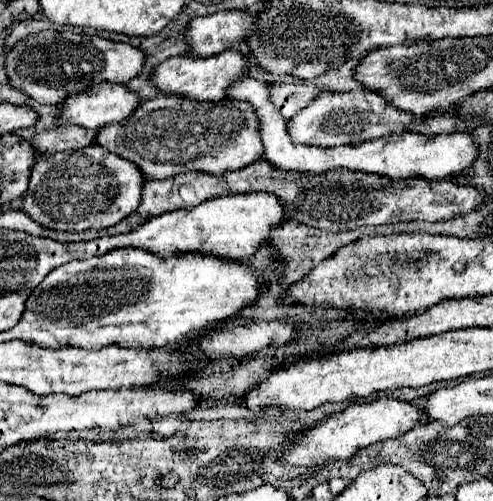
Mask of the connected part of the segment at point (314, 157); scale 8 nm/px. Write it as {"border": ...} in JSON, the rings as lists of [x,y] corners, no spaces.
{"border":[[[253,78],[235,80],[225,90],[227,100],[249,102],[259,118],[259,136],[263,142],[263,158],[281,172],[329,172],[337,168],[357,170],[365,174],[377,174],[389,180],[407,180],[407,178],[427,178],[427,180],[443,180],[449,176],[461,174],[477,156],[477,144],[471,134],[447,134],[447,136],[423,136],[415,132],[389,134],[379,140],[369,140],[351,146],[337,148],[317,148],[317,146],[295,146],[287,134],[285,118],[275,114],[275,106],[267,102],[267,86],[265,82]]]}

